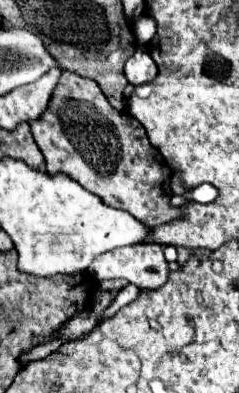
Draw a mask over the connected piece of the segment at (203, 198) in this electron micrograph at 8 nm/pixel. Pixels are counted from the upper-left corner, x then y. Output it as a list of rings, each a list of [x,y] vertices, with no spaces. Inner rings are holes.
[[[202,183],[189,192],[189,199],[206,204],[214,201],[218,197],[218,194],[218,190],[213,185],[209,183]]]

